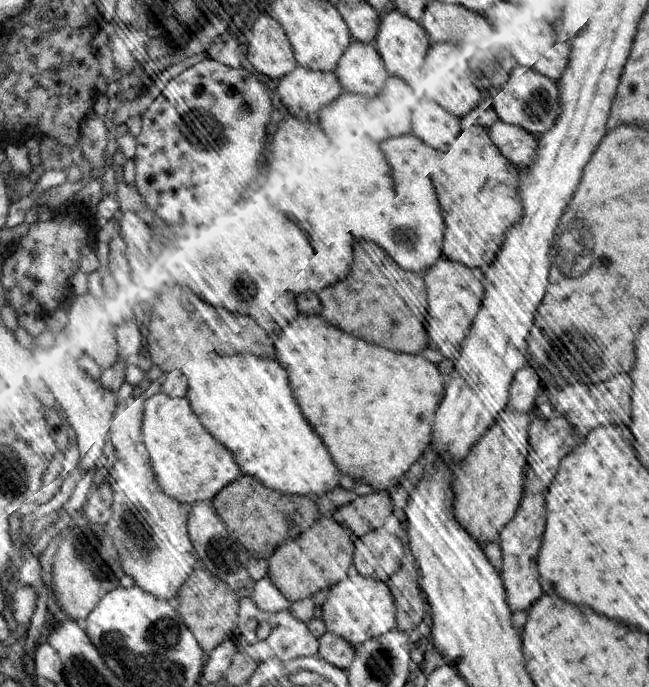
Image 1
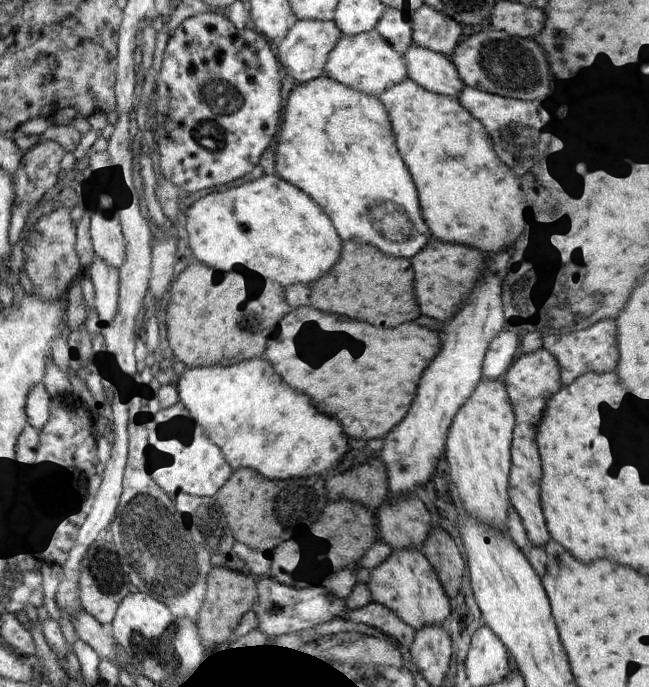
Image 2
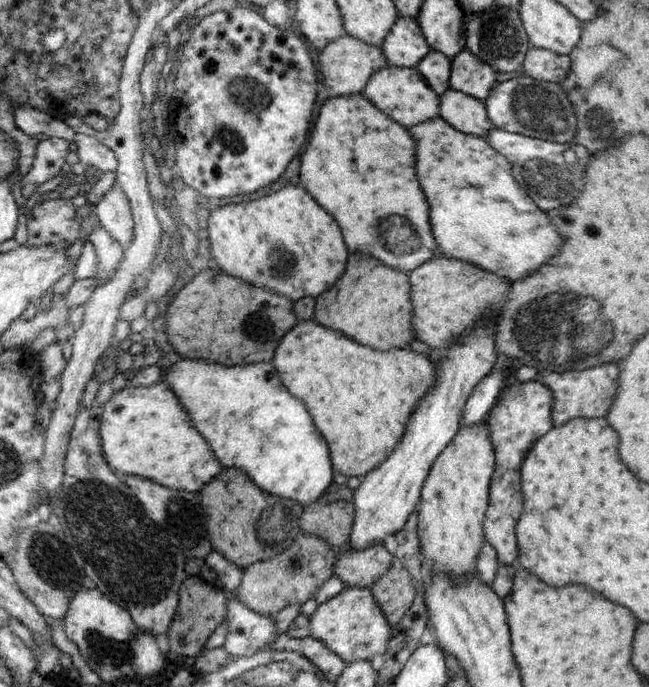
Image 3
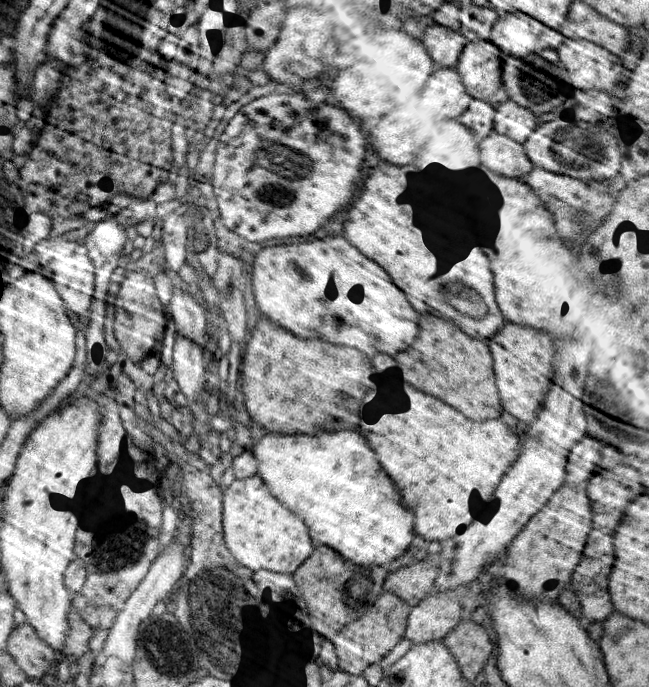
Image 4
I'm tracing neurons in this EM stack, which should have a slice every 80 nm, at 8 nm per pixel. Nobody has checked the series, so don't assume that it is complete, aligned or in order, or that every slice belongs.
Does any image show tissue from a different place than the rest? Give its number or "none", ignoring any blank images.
none

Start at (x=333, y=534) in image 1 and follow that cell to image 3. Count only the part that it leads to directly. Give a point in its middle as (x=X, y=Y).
(x=294, y=578)

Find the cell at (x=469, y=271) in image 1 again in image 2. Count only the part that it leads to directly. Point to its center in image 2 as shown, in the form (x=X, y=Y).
(x=445, y=270)

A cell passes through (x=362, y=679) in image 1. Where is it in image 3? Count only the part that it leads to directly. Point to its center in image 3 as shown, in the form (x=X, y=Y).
(x=358, y=681)

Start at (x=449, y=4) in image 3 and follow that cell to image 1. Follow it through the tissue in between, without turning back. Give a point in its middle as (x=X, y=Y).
(x=401, y=40)

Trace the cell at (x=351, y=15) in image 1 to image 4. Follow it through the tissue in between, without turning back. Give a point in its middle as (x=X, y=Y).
(x=447, y=45)

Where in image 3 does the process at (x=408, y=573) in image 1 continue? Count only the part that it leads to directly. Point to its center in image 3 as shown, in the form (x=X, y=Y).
(x=396, y=593)

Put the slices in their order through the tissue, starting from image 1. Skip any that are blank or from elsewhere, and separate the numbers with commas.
1, 4, 2, 3

